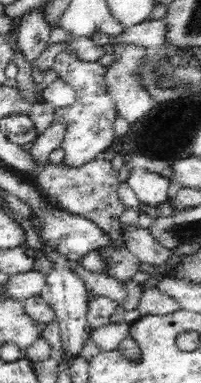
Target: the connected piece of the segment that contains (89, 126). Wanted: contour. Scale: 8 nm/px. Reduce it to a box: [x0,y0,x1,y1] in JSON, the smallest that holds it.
[52,51,117,168]

